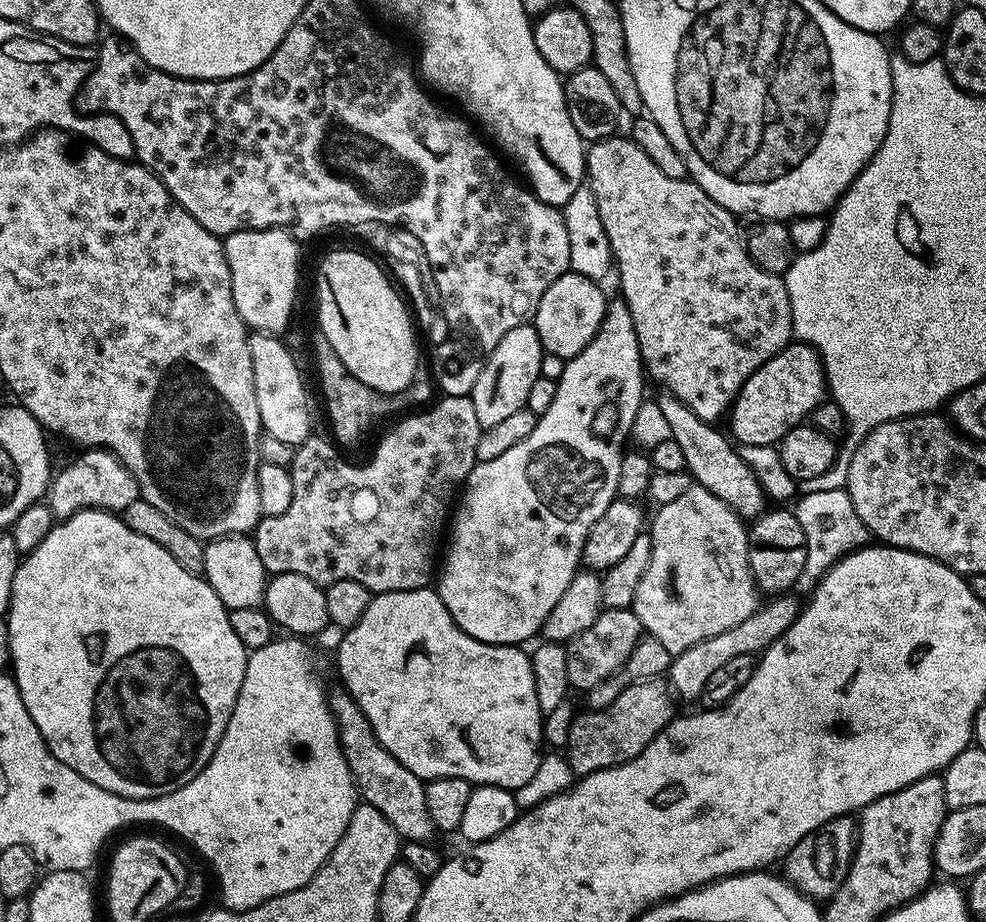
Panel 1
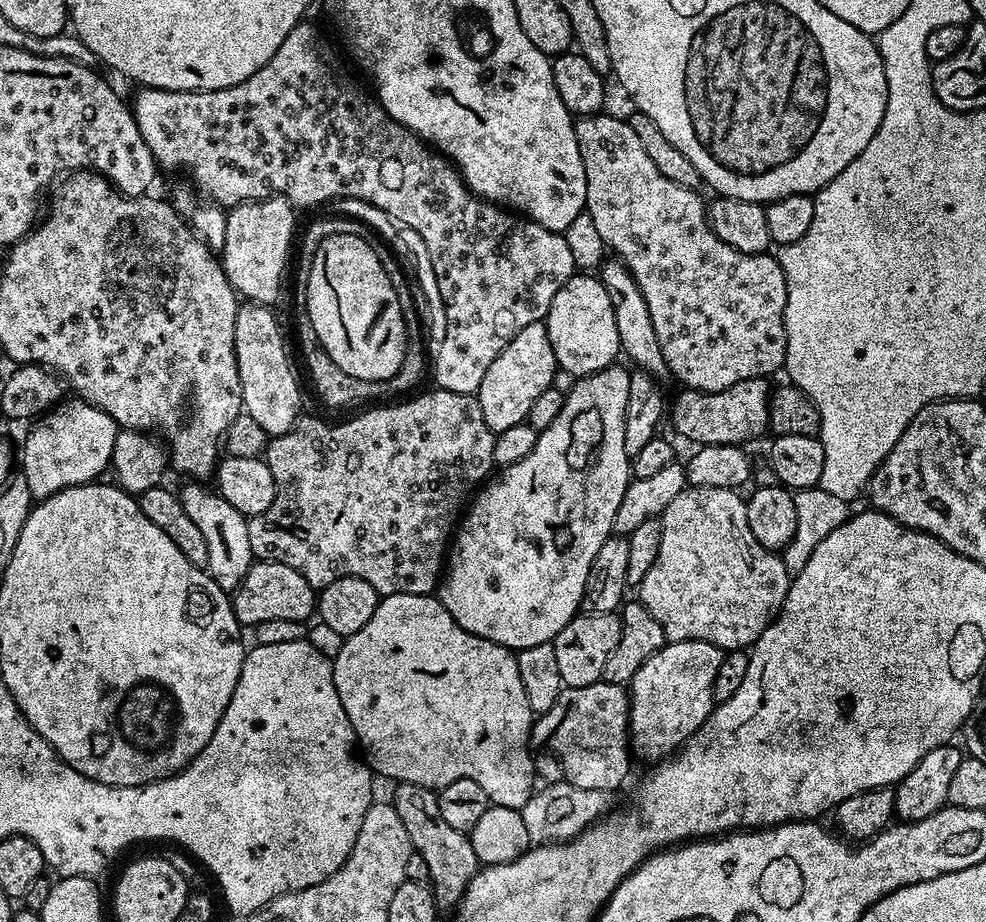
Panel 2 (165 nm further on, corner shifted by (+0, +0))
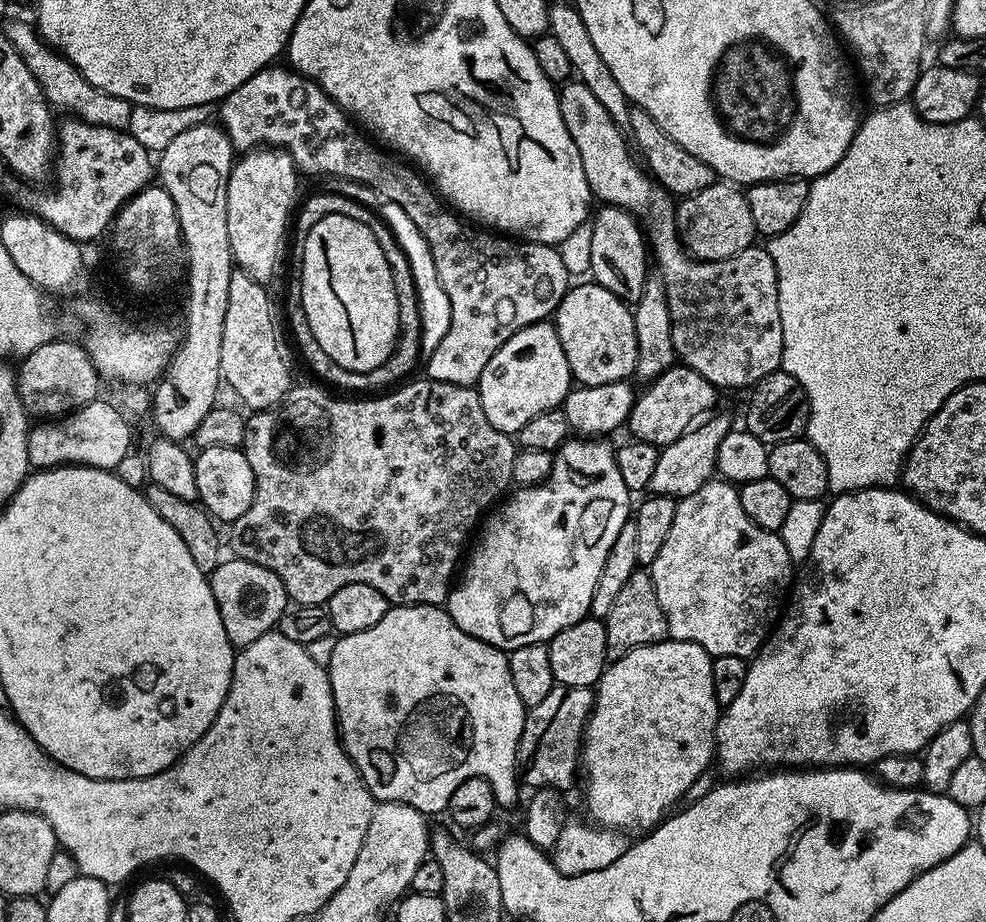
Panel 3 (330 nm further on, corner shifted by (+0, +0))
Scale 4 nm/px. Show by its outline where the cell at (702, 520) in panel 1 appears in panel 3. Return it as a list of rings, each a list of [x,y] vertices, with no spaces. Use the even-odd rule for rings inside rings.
[[[723,478],[707,480],[694,494],[679,497],[670,535],[658,558],[650,565],[658,606],[666,614],[668,634],[673,640],[694,642],[713,656],[751,658],[776,627],[794,584],[794,563],[779,532],[759,528],[742,510],[740,493]]]

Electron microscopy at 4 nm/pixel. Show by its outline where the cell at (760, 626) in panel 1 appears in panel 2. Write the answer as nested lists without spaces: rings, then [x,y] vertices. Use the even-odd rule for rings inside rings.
[[[673,640],[642,662],[630,685],[628,734],[630,752],[640,760],[659,762],[675,753],[706,722],[714,707],[712,687],[721,649],[704,640]]]

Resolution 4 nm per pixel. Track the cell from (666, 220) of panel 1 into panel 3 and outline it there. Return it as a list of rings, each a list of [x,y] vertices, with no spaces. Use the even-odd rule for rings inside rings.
[[[579,78],[565,83],[559,89],[562,122],[566,122],[566,130],[570,130],[570,138],[578,146],[578,154],[582,154],[582,170],[586,170],[586,182],[590,186],[593,197],[601,205],[621,208],[631,212],[642,221],[642,227],[650,243],[650,256],[658,278],[664,283],[666,298],[670,306],[670,322],[674,350],[679,363],[690,370],[702,374],[706,382],[710,382],[718,390],[724,388],[751,389],[766,374],[777,371],[782,365],[782,314],[778,310],[778,274],[774,266],[774,258],[770,258],[767,247],[753,246],[721,260],[697,260],[688,253],[680,234],[676,231],[676,204],[673,197],[665,192],[651,175],[642,167],[641,161],[634,155],[630,140],[606,114],[602,102],[594,98]]]

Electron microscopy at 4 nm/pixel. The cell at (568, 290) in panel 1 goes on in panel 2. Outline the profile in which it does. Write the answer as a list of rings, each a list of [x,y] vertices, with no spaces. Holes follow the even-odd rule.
[[[573,274],[564,283],[562,290],[554,294],[546,323],[557,369],[561,373],[569,372],[572,378],[611,368],[617,363],[616,356],[621,355],[614,306],[610,306],[610,294],[606,294],[606,286],[602,286],[595,275]]]

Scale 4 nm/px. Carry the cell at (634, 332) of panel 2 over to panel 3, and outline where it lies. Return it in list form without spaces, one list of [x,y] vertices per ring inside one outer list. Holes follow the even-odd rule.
[[[600,206],[597,209],[590,220],[591,279],[613,292],[625,304],[634,306],[642,298],[642,290],[650,279],[650,248],[646,243],[646,233],[641,221],[631,212],[611,206]]]

